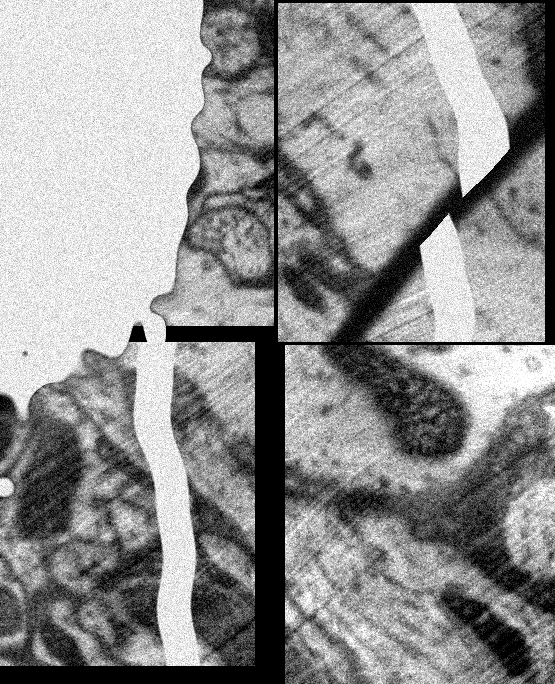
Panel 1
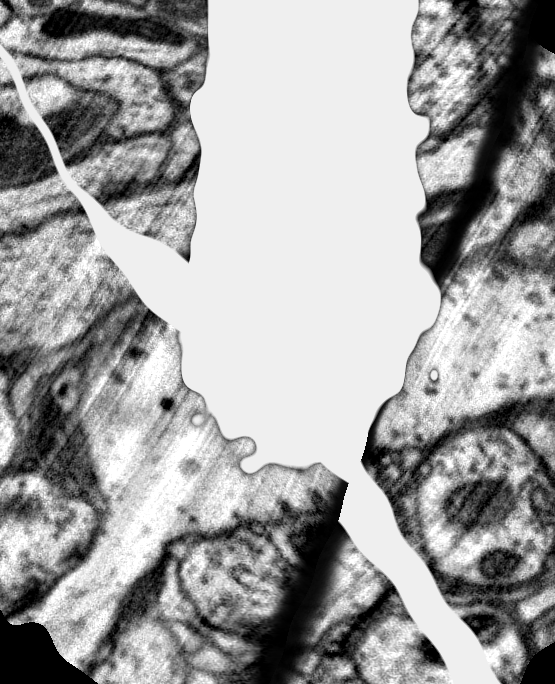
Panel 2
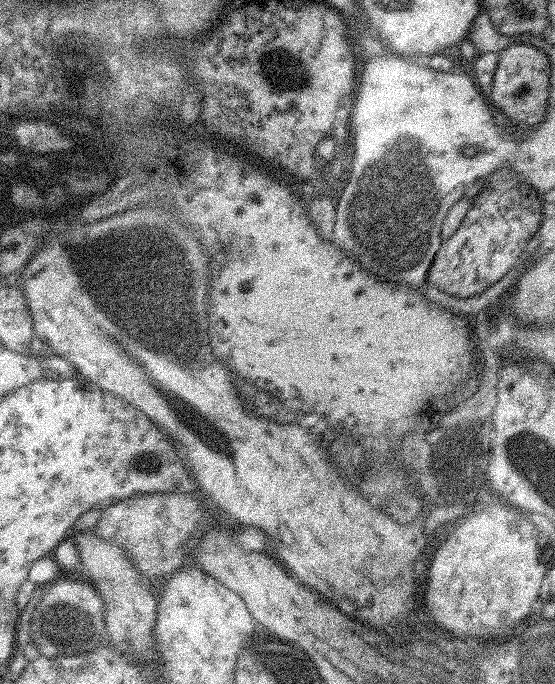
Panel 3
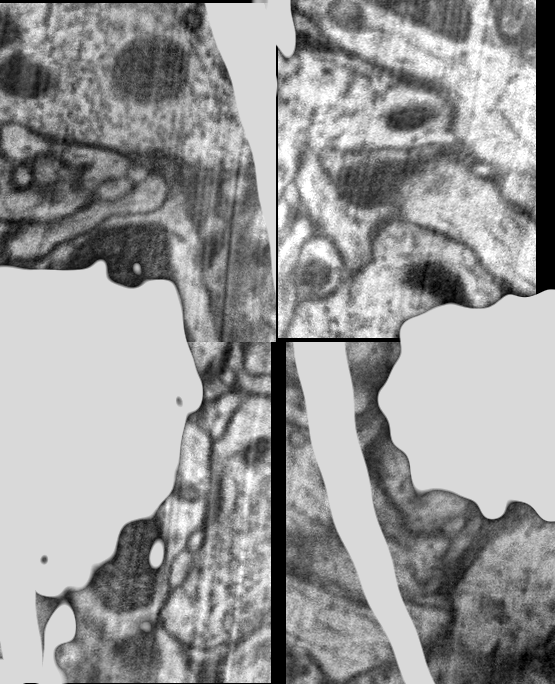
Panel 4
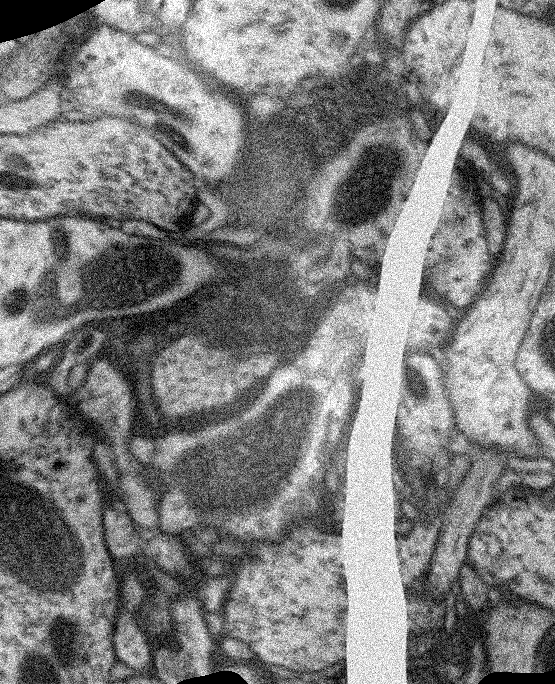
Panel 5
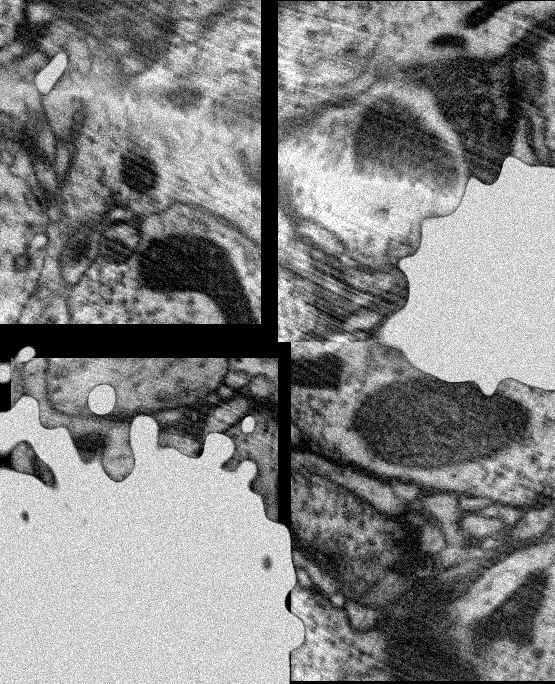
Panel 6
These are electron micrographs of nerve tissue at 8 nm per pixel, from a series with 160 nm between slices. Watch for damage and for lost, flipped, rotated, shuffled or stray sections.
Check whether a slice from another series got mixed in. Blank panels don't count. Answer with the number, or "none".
none

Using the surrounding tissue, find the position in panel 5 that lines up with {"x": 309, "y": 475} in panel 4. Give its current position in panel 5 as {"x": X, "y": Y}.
{"x": 376, "y": 263}

